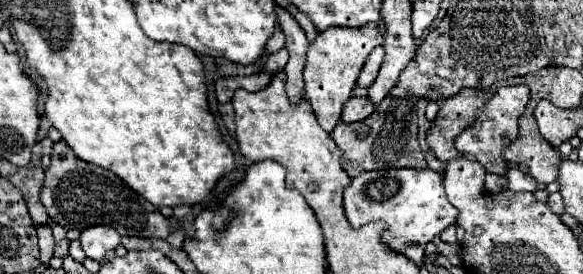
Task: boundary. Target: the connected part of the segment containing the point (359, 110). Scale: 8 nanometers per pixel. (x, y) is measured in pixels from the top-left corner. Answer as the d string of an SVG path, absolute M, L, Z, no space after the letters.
M351 97L343 107L341 121L343 123L357 123L357 121L367 119L373 111L375 109L373 109L373 105L369 103L367 97Z

